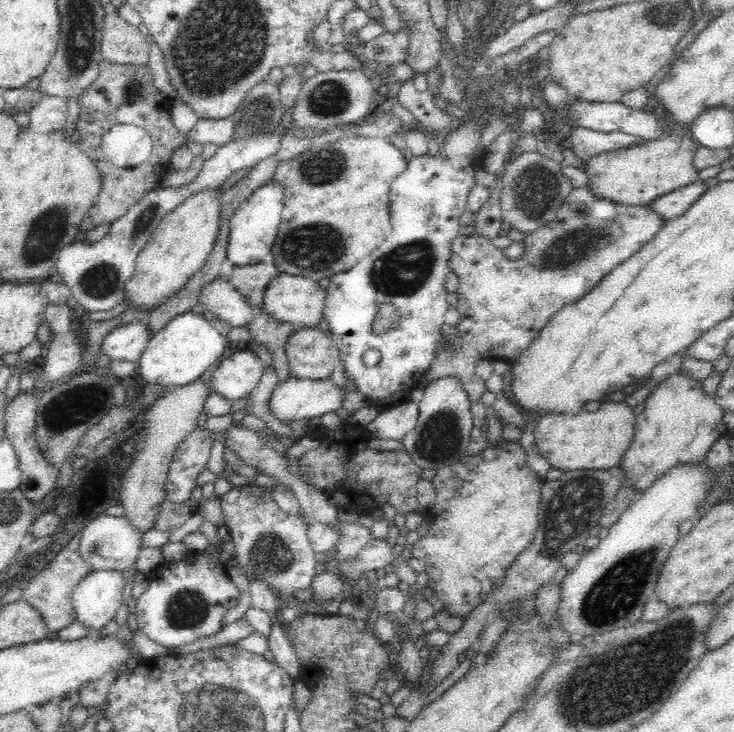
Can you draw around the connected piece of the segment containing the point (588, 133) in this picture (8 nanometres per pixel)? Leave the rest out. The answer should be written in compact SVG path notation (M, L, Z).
M576 126L568 137L567 145L574 154L583 162L588 158L594 158L600 152L620 150L630 145L641 143L643 138L632 136L624 132L598 132L584 127Z

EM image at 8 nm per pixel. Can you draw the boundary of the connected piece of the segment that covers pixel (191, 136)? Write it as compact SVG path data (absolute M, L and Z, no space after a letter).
M231 117L223 119L198 119L192 130L184 133L185 138L200 144L216 144L224 146L232 141L236 125Z

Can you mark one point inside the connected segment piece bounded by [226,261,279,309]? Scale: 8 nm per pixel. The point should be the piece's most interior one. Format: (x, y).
(251, 281)

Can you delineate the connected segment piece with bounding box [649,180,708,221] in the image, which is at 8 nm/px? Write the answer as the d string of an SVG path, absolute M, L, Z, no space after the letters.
M700 180L690 182L686 186L681 186L676 190L672 190L672 192L668 192L668 194L659 196L649 204L649 207L667 221L684 214L686 209L690 208L690 205L707 188L704 183L700 183Z

